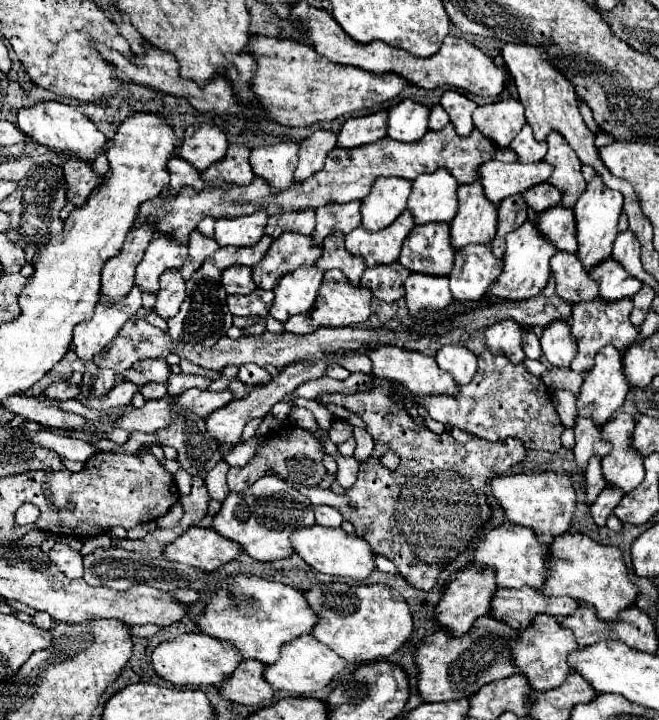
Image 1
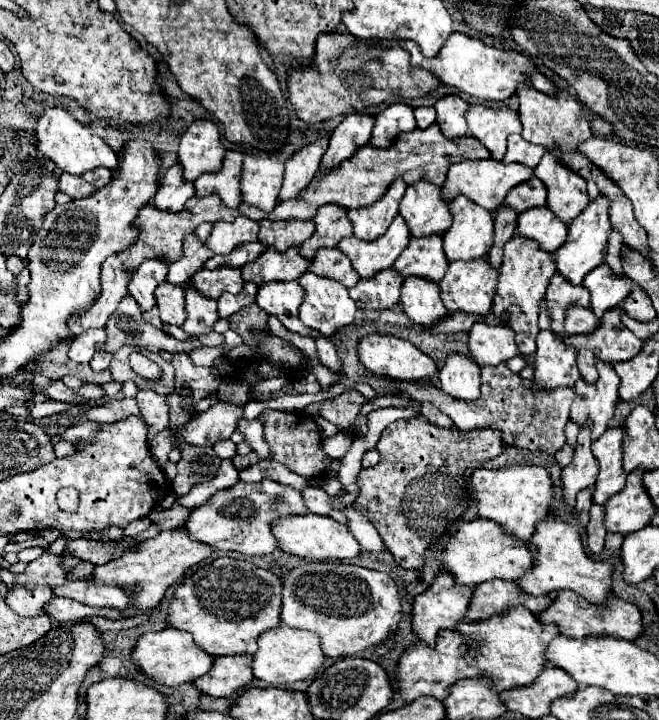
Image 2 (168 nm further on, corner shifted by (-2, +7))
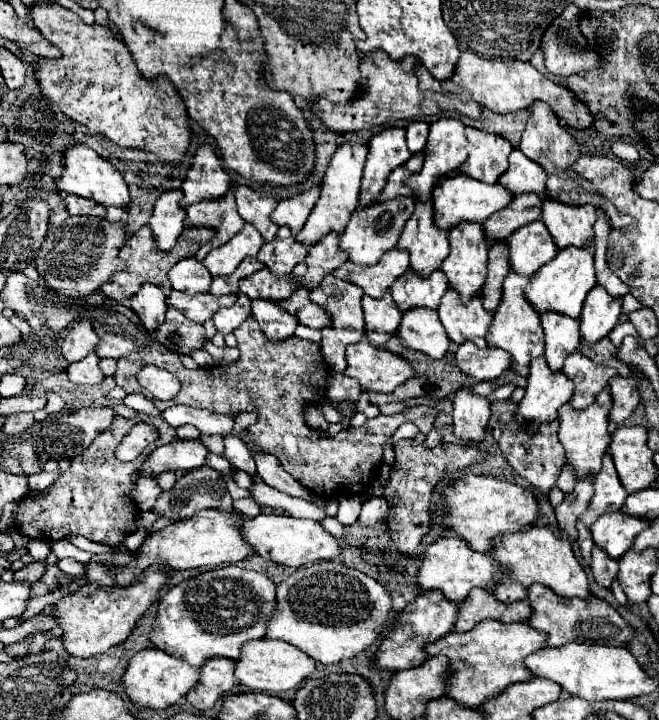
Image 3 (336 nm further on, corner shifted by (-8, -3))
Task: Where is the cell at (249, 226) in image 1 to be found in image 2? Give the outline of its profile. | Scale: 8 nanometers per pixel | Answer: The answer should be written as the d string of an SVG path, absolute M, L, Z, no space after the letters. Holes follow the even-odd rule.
M236 217L234 221L216 221L206 245L214 253L228 255L236 245L258 239L258 221L248 217Z

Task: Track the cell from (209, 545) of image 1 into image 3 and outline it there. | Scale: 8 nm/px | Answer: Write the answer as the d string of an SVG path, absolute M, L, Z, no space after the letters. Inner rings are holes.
M150 567L146 577L130 587L102 587L102 585L84 585L72 595L64 595L50 611L56 619L62 633L64 651L72 657L86 659L98 653L106 653L110 647L120 645L132 633L136 621L152 607L158 591L168 581L168 573L158 571L158 567Z

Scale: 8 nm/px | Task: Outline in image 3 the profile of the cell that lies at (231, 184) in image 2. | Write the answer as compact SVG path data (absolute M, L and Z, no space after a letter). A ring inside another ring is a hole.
M234 187L220 199L188 205L186 207L186 227L214 229L214 237L210 239L210 249L220 247L228 239L232 239L244 227L244 219L240 219L236 211Z

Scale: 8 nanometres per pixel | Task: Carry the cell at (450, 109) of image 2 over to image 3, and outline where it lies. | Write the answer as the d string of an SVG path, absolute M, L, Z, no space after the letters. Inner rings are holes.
M438 119L436 123L430 125L430 133L428 133L428 143L422 151L424 155L424 163L422 163L422 169L418 173L414 173L412 177L408 177L406 181L406 187L412 189L414 193L414 201L416 203L424 203L424 201L430 201L432 197L432 189L436 185L436 181L444 175L448 175L450 171L458 169L466 157L468 157L468 149L466 149L468 141L464 137L464 125L458 121L458 119Z

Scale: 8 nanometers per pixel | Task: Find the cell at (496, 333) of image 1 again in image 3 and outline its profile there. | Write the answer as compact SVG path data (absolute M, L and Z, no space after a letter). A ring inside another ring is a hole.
M462 343L456 353L456 365L464 375L470 375L478 381L492 381L500 377L510 367L510 355L504 349L484 347L478 349L474 343Z

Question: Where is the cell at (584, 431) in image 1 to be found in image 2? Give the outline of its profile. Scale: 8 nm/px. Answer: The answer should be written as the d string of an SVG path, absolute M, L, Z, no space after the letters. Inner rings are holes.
M588 431L578 435L578 445L574 459L562 471L562 487L564 487L564 501L574 507L578 491L592 485L596 481L596 457L592 455L592 437Z

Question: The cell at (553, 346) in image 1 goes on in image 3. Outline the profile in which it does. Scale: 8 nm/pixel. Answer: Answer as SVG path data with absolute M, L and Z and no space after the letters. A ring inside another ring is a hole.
M544 355L534 359L530 365L526 395L518 403L518 423L522 423L528 431L536 431L542 423L556 419L558 409L570 401L572 393L574 383L560 371L550 371Z

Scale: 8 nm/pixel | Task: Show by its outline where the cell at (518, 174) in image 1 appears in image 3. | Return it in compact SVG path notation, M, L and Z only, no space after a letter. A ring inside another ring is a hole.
M464 173L458 175L450 175L446 181L442 181L440 187L434 189L432 193L432 205L434 205L434 223L438 229L448 231L450 227L456 227L460 221L474 221L474 223L484 223L492 213L500 211L502 207L506 207L512 201L510 193L494 183L494 185L486 185L482 181L476 181Z

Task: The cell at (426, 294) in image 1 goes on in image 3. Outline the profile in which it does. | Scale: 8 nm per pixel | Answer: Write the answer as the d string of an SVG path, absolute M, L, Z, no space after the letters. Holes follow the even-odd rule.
M418 307L406 311L402 317L396 335L404 347L420 351L430 359L442 359L448 353L450 339L446 337L436 311Z

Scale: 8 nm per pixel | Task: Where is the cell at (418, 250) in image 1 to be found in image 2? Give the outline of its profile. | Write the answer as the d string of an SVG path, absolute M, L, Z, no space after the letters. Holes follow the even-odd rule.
M410 237L410 245L394 263L394 269L404 277L416 275L430 281L440 281L448 269L450 261L444 257L442 237Z

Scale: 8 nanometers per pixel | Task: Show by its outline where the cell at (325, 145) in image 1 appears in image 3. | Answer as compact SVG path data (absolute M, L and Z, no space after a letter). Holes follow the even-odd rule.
M312 187L308 193L302 193L302 195L296 195L296 197L290 197L290 199L284 199L278 203L278 207L274 209L274 213L270 215L270 219L282 227L290 227L290 231L294 231L294 235L304 227L312 207L316 205L320 197L320 187Z

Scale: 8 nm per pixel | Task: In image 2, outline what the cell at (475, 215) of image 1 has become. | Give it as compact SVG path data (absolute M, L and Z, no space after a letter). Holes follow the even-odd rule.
M468 197L450 201L452 225L444 233L444 253L450 261L476 259L488 255L494 237L494 215Z

